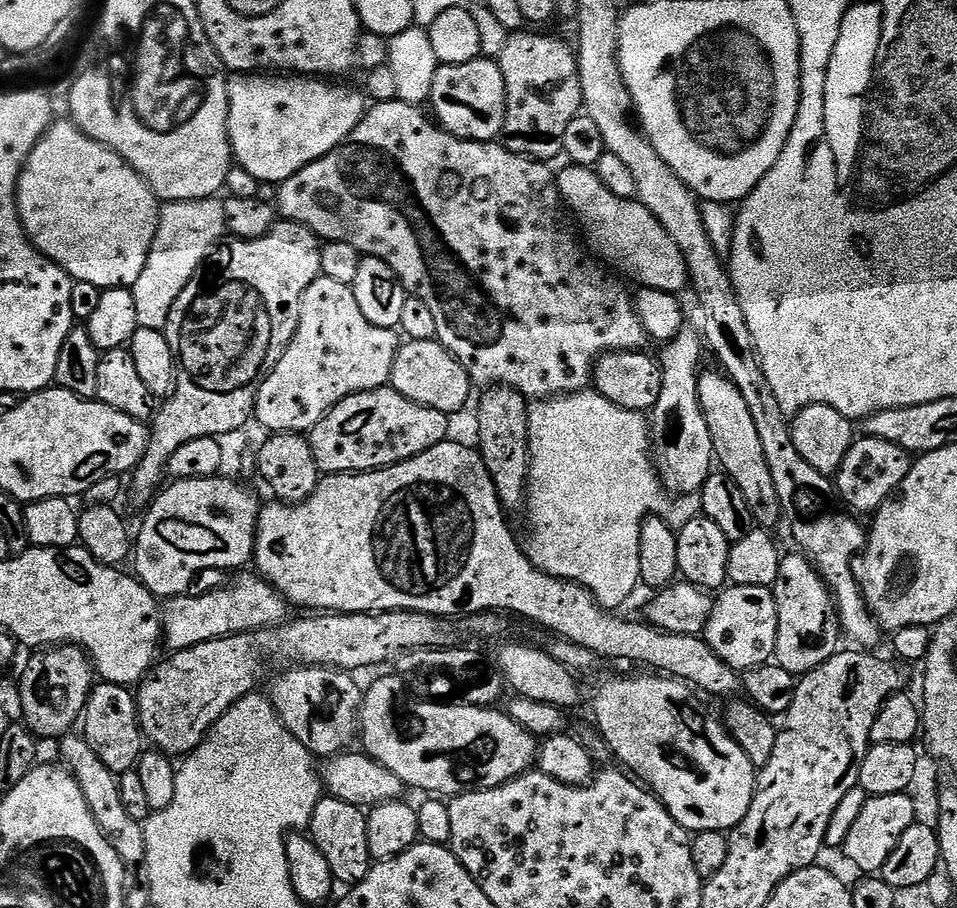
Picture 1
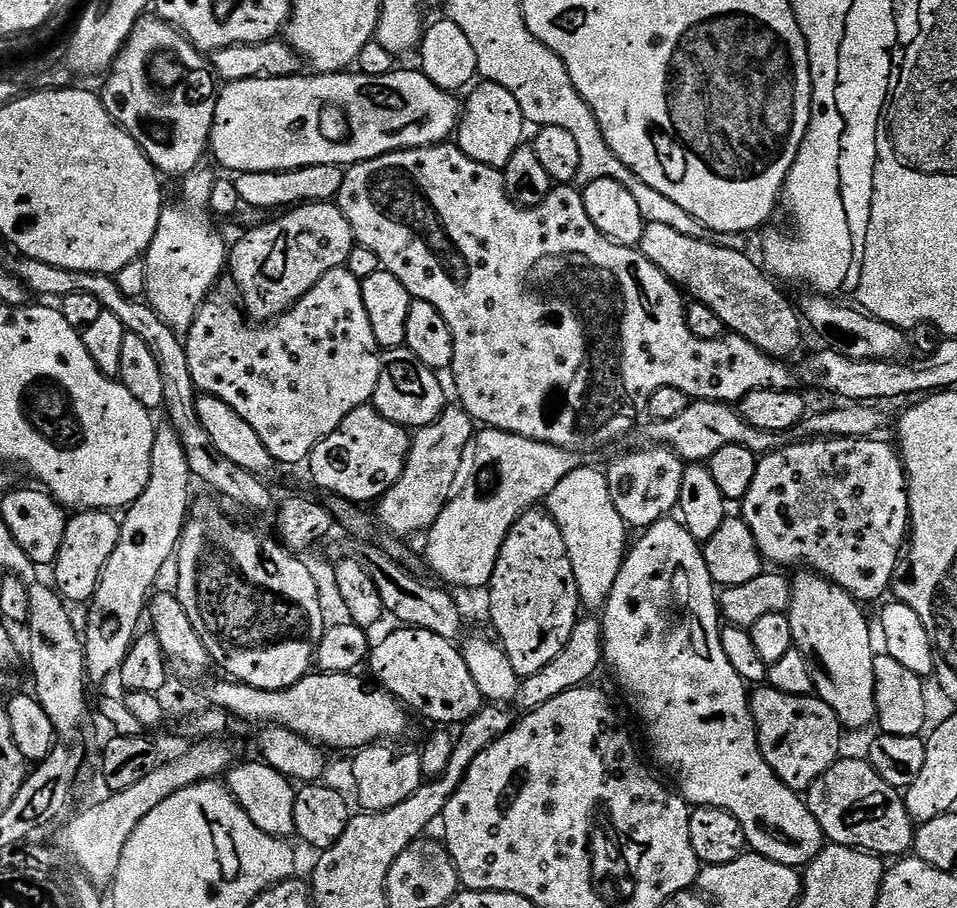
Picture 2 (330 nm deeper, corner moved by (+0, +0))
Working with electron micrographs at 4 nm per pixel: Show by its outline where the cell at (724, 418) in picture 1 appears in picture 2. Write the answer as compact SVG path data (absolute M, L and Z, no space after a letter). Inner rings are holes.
M811 570L797 572L800 573L791 577L792 593L786 615L793 645L812 666L815 695L834 710L845 729L871 725L876 719L874 662L878 655L877 649L872 649L873 625L868 625L858 601L834 581Z

